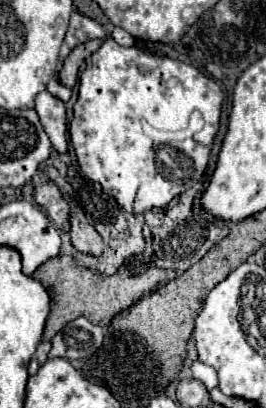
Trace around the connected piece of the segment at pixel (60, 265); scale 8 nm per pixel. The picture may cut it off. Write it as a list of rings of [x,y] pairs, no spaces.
[[[58,255],[46,261],[44,265],[40,265],[34,271],[34,277],[52,289],[52,311],[44,329],[44,341],[50,341],[66,323],[82,315],[90,319],[94,325],[102,325],[102,327],[110,325],[116,313],[128,309],[142,297],[150,295],[152,291],[156,291],[158,285],[166,285],[168,281],[172,281],[176,277],[176,271],[162,269],[154,265],[152,259],[138,255],[138,257],[130,257],[114,275],[102,275],[96,269],[88,269],[80,265],[76,259],[68,255]]]

